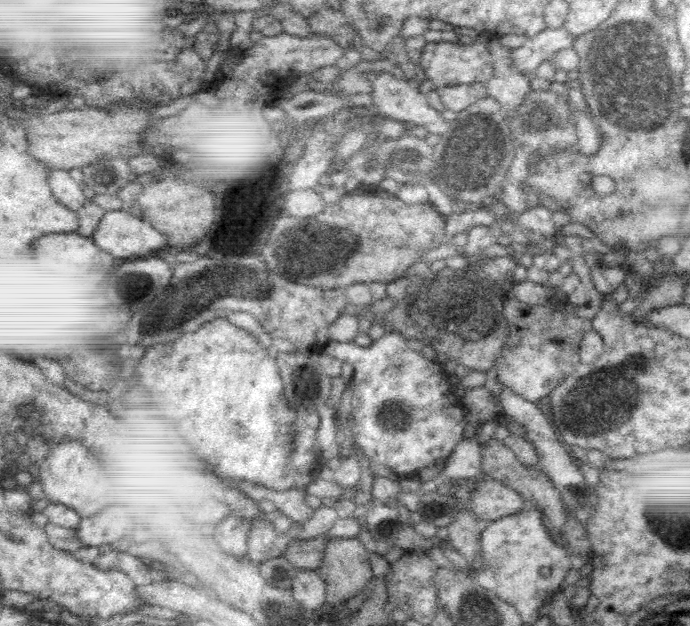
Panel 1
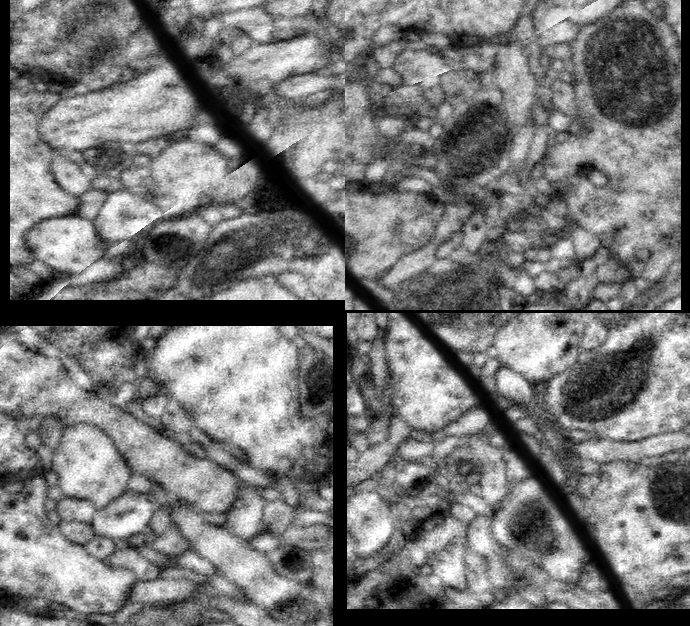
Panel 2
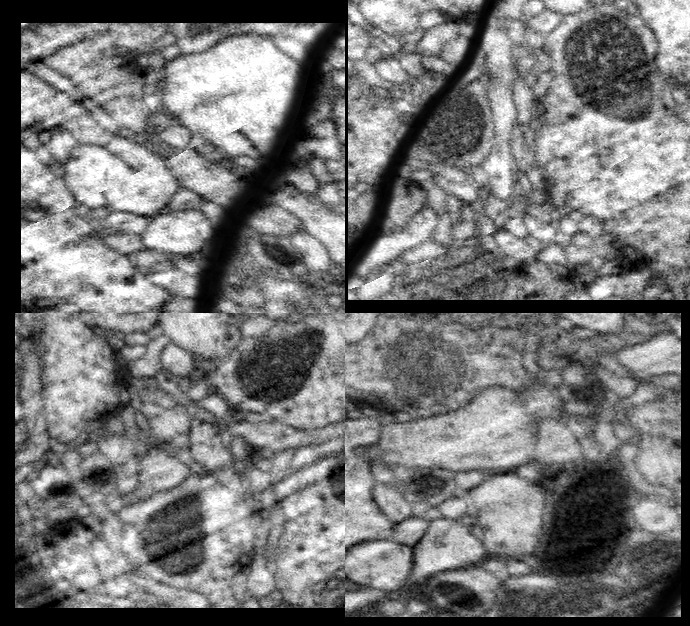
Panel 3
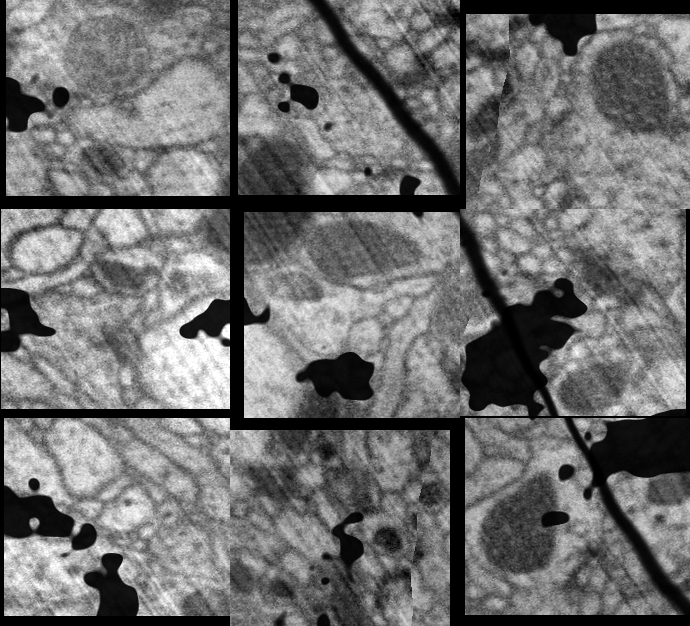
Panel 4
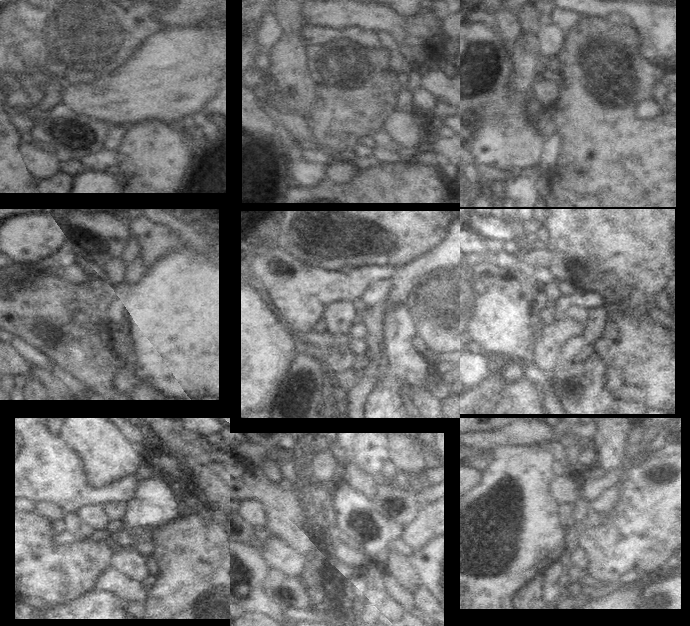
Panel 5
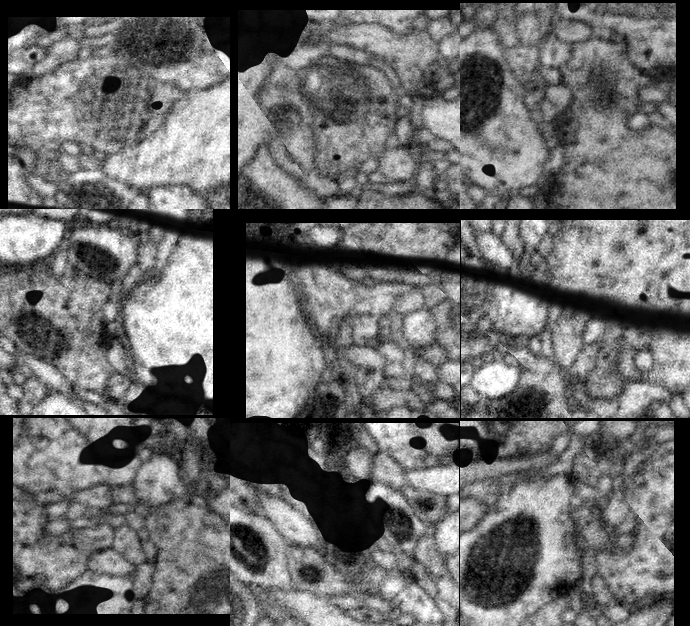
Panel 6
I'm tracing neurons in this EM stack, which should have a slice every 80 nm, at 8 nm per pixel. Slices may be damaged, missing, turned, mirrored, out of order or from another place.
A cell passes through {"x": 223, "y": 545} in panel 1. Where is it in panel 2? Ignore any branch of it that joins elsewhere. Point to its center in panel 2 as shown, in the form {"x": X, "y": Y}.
{"x": 245, "y": 514}

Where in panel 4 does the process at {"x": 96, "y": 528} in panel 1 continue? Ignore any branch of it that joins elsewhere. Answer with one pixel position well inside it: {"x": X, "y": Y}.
{"x": 134, "y": 507}

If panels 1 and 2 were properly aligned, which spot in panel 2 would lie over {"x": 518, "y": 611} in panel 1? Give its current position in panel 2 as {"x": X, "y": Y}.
{"x": 552, "y": 570}

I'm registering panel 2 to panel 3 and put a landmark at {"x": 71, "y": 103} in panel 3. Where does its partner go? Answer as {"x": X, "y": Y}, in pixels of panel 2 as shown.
{"x": 64, "y": 375}

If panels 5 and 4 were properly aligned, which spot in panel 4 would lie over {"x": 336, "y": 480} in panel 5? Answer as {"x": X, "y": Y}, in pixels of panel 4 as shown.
{"x": 361, "y": 495}

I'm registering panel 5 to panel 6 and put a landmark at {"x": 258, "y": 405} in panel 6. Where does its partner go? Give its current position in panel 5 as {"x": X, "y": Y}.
{"x": 210, "y": 363}

